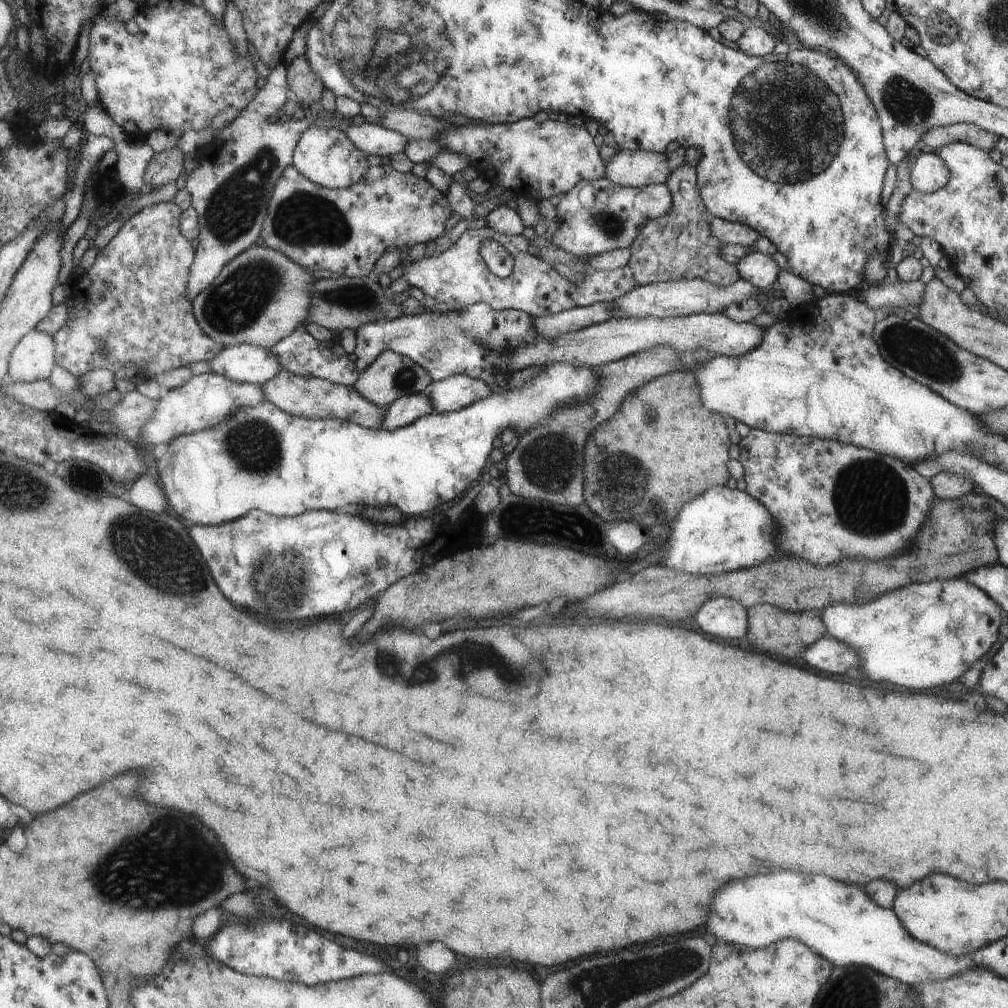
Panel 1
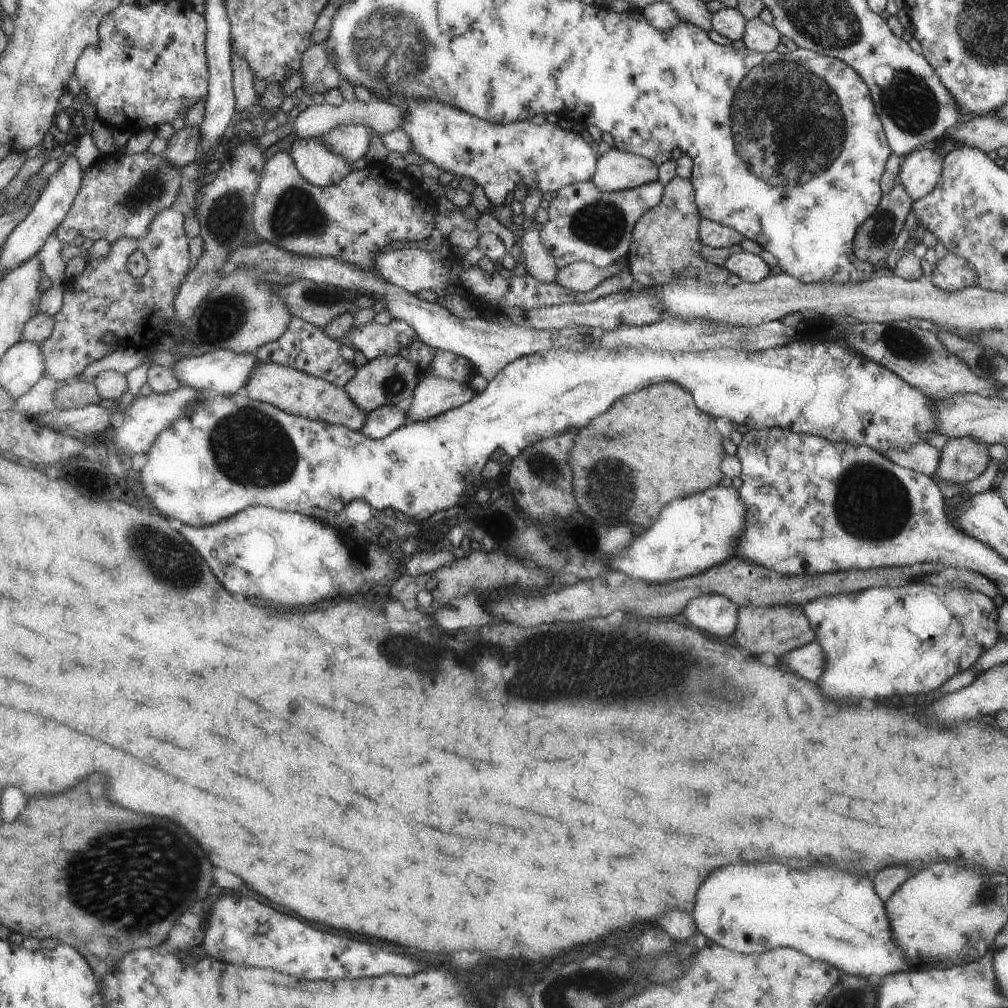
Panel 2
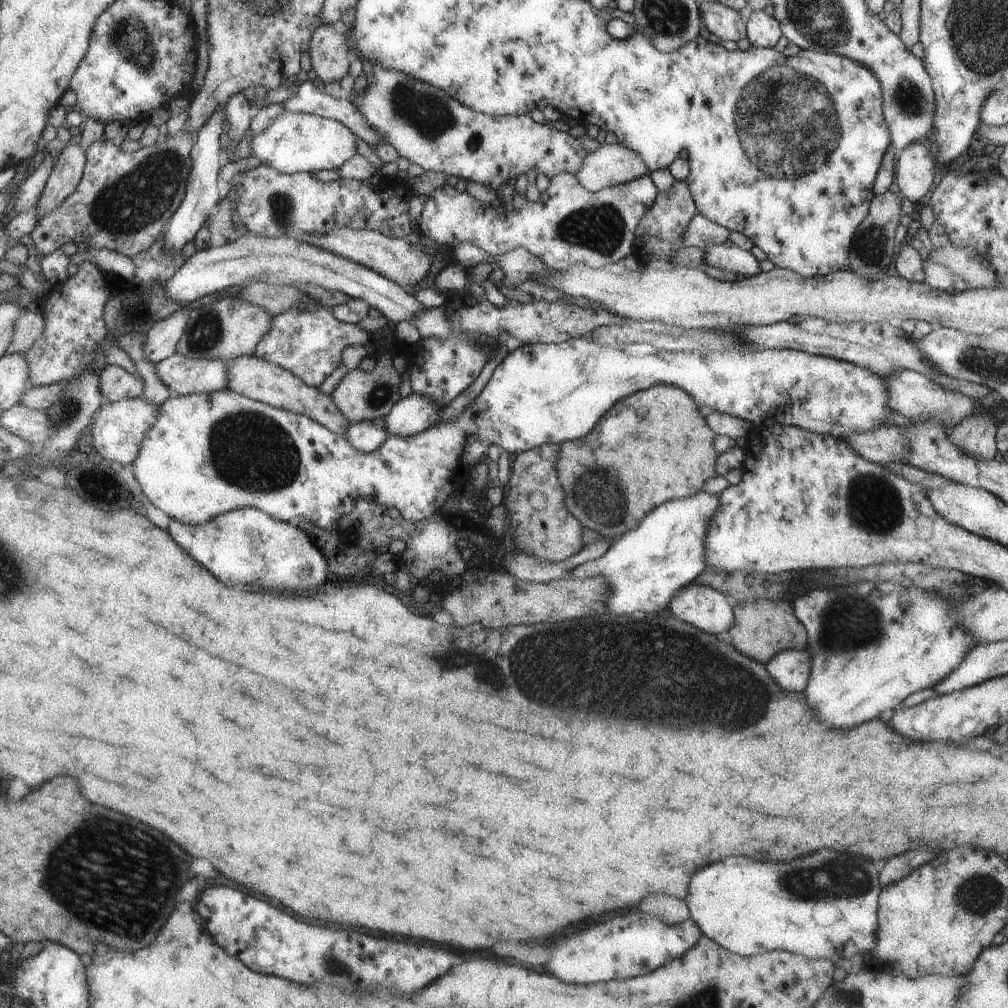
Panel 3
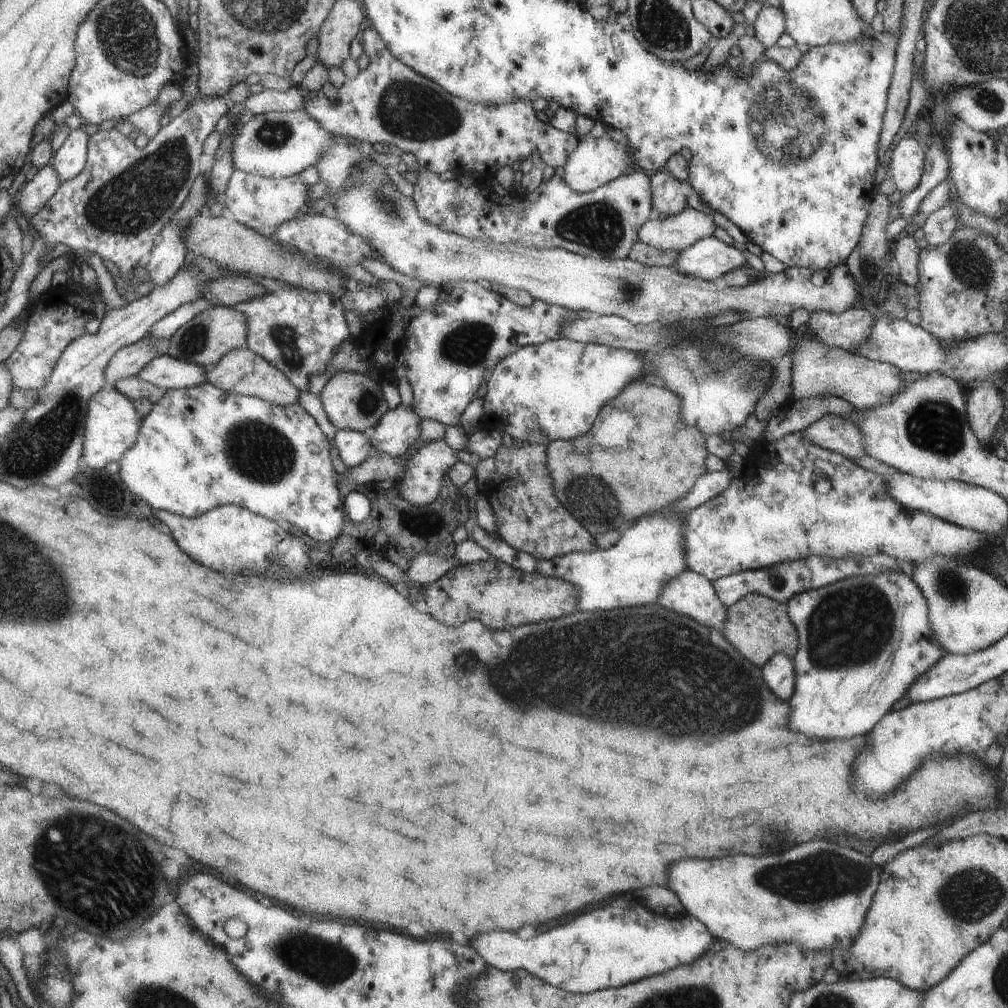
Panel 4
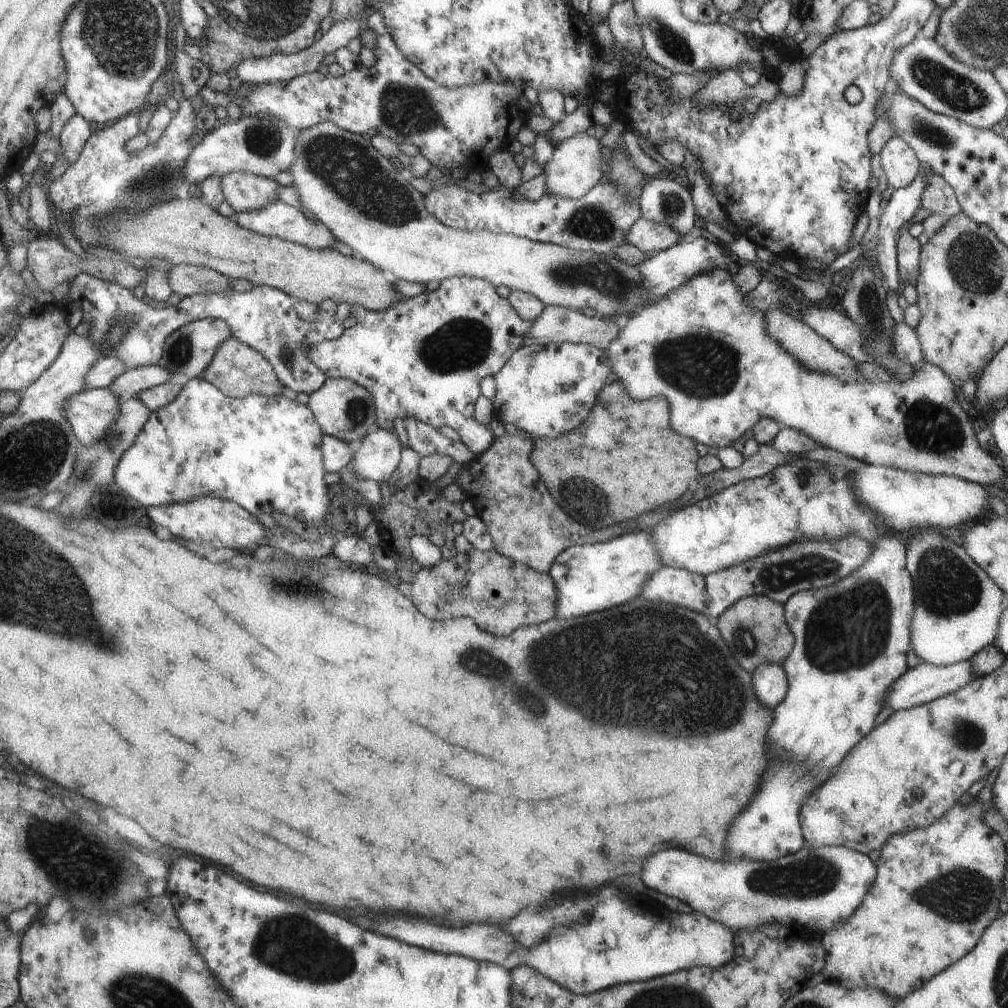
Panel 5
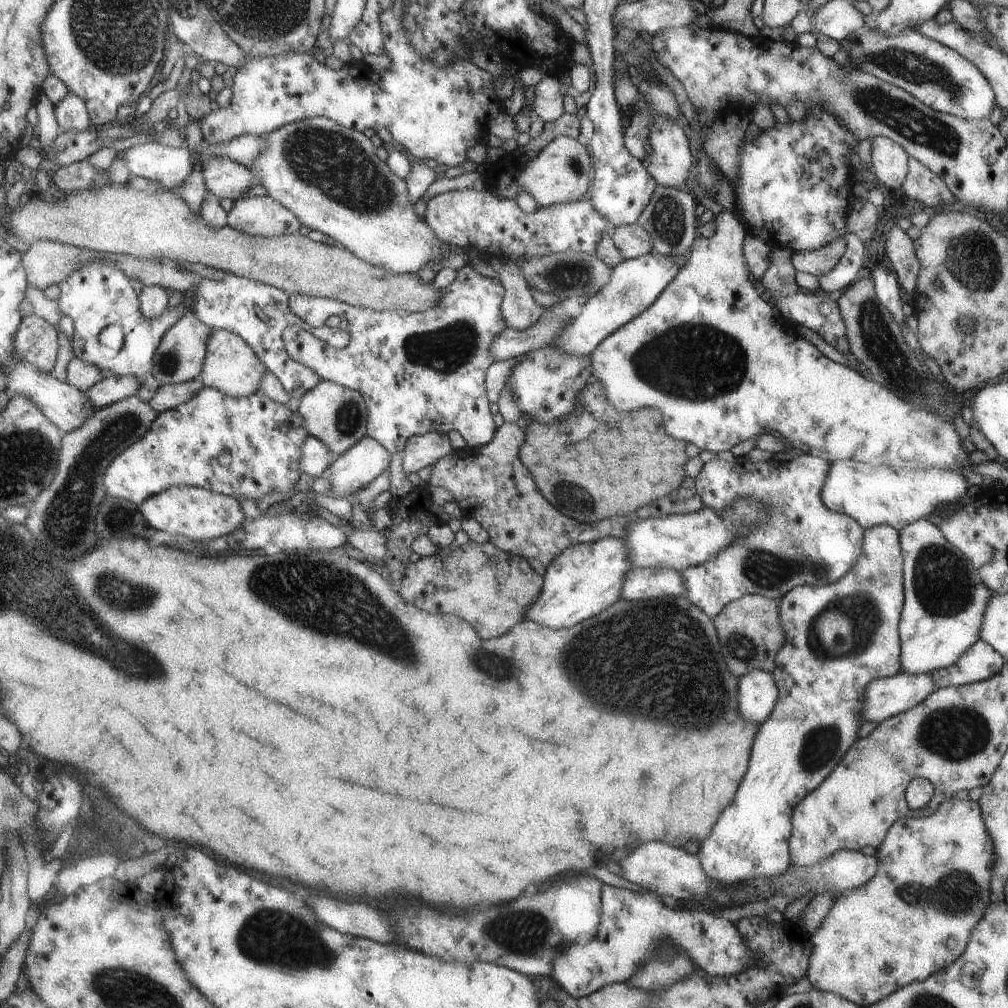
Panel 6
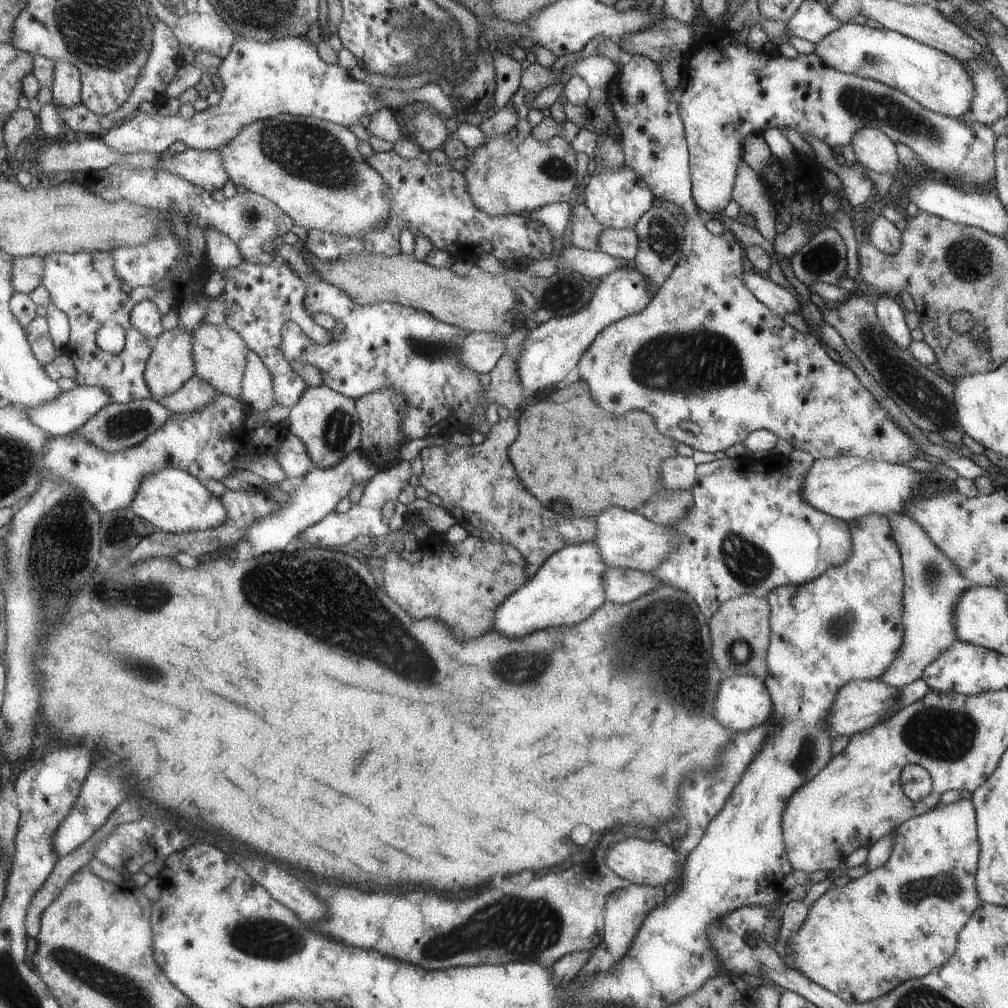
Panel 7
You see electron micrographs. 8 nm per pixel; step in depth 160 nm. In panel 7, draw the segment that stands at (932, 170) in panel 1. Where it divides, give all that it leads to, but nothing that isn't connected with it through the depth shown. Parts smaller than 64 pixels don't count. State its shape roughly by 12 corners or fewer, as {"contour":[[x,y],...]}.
{"contour":[[864,128],[850,143],[857,163],[889,174],[898,165],[895,143]]}

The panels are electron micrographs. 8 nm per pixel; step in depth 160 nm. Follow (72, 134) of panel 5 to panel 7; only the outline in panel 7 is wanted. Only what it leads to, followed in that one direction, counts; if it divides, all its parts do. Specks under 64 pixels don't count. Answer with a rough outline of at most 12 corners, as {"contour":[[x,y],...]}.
{"contour":[[55,61],[53,101],[75,108],[82,102],[82,74]]}

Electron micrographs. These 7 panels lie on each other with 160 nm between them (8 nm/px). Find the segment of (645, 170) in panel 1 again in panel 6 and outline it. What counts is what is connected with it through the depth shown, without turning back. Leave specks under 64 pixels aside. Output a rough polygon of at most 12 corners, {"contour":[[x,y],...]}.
{"contour":[[565,135],[493,186],[535,207],[578,201],[589,188],[587,150]]}

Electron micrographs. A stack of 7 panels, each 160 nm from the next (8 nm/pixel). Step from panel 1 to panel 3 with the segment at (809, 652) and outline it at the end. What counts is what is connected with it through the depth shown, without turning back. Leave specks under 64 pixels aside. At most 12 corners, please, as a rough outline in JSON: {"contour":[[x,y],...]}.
{"contour":[[785,649],[765,668],[785,690],[803,690],[810,654]]}

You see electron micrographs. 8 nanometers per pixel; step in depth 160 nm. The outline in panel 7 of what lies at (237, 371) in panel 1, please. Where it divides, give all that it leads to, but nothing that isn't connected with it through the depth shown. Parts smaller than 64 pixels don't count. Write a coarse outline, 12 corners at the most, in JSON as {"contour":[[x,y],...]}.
{"contour":[[77,385],[25,407],[51,436],[75,433],[110,402],[102,386]]}

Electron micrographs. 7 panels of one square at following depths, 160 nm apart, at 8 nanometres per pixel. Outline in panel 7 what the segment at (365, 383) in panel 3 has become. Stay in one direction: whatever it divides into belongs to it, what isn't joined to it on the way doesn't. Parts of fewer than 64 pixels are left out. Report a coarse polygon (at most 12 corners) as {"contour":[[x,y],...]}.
{"contour":[[324,382],[284,421],[311,462],[332,467],[359,448],[354,399]]}

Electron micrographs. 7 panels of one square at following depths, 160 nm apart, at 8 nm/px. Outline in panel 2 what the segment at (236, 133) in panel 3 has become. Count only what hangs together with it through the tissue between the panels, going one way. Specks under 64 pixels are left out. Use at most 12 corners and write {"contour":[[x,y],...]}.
{"contour":[[235,52],[230,54],[234,112],[257,103],[253,72]]}

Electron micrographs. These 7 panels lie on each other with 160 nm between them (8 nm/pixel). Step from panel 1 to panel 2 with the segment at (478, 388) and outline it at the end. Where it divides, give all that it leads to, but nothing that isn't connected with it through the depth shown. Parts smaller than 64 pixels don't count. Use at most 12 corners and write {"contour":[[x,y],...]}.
{"contour":[[421,375],[403,404],[405,420],[423,422],[463,405],[467,383]]}

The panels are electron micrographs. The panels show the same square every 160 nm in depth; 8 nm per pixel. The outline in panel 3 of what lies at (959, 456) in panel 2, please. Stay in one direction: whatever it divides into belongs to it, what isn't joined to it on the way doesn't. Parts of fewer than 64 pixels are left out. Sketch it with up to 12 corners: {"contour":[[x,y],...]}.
{"contour":[[979,410],[948,440],[977,460],[995,456],[995,418]]}

